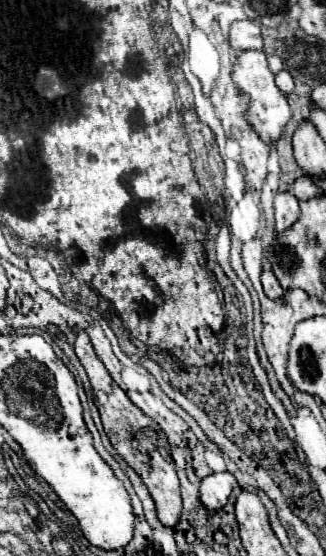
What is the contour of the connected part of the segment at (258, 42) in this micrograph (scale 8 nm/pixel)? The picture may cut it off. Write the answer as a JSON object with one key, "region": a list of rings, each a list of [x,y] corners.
{"region":[[[241,20],[233,22],[229,30],[229,42],[235,52],[245,52],[245,50],[261,50],[263,40],[261,40],[261,30],[255,22],[251,20]]]}

